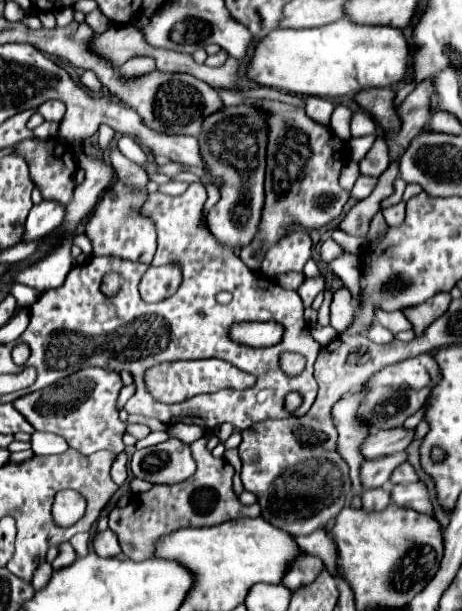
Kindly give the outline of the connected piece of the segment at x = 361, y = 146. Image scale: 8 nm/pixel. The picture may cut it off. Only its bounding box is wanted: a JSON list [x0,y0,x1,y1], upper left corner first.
[346,135,376,161]

